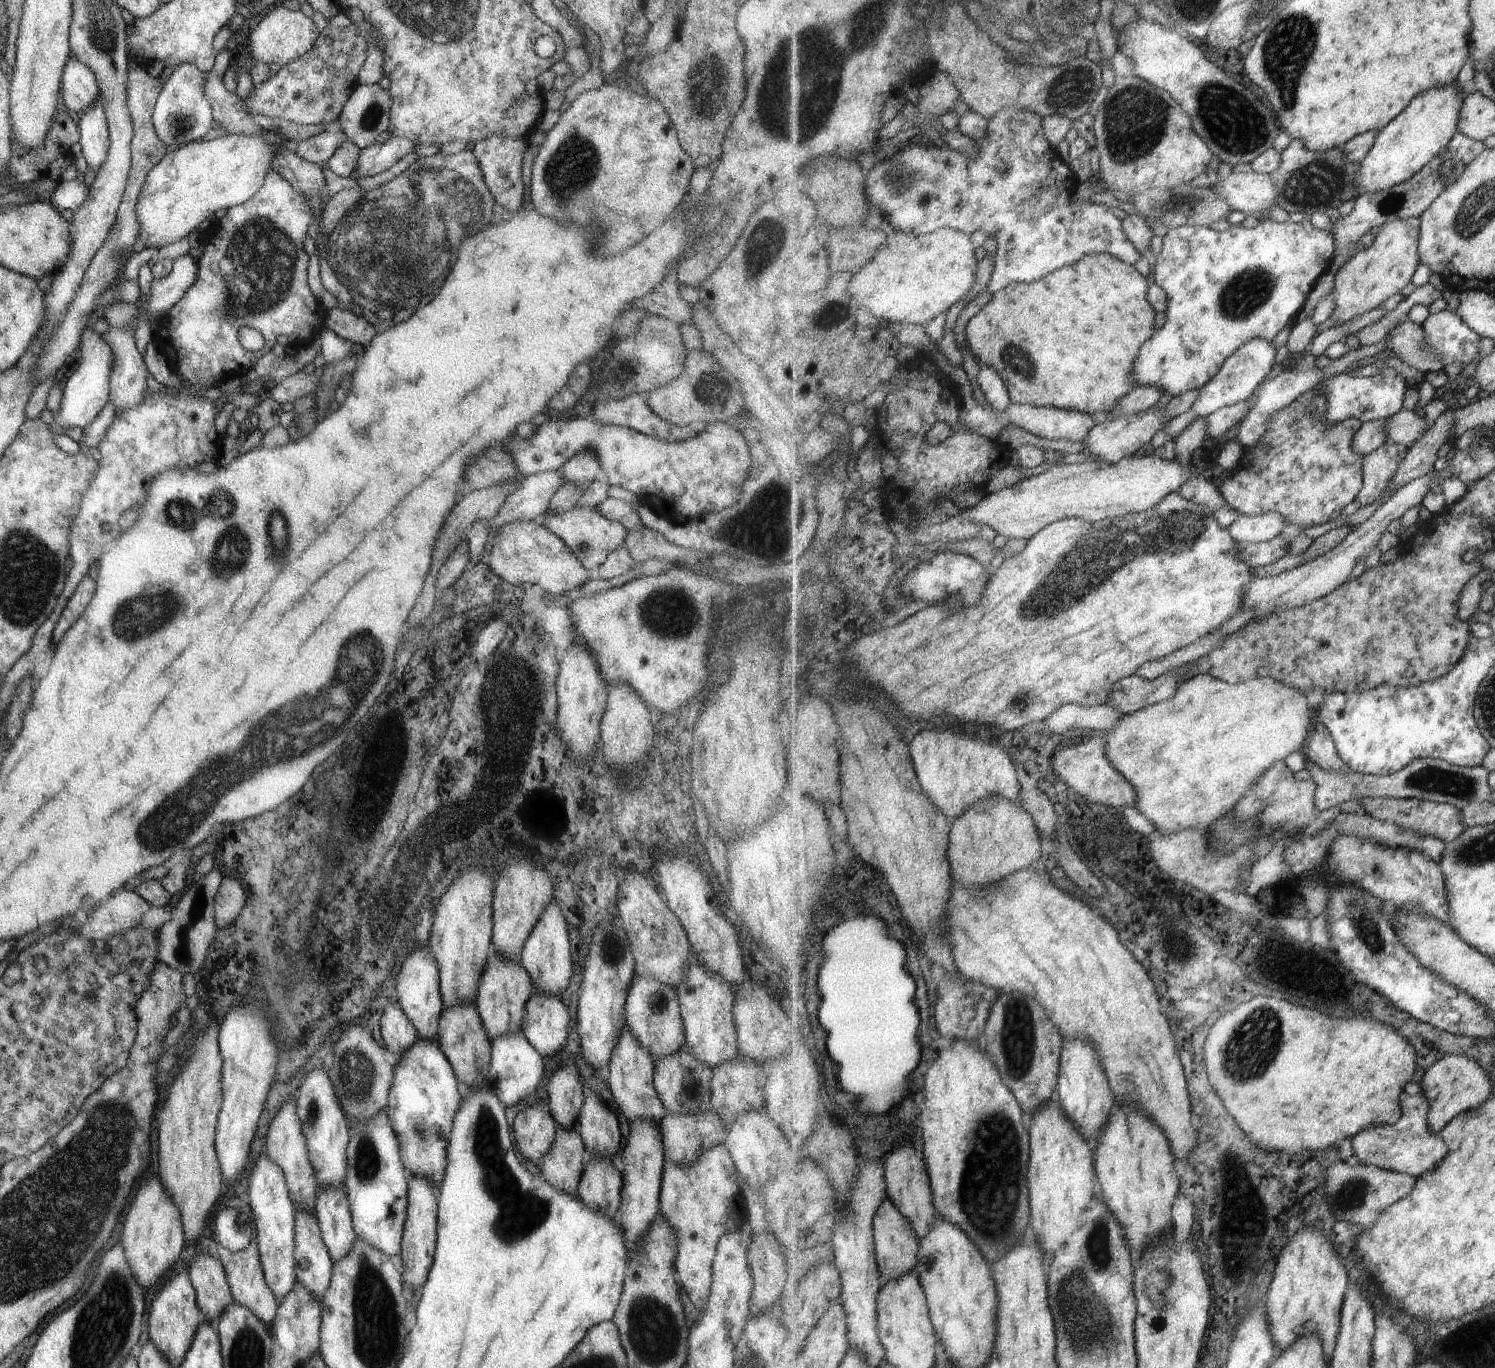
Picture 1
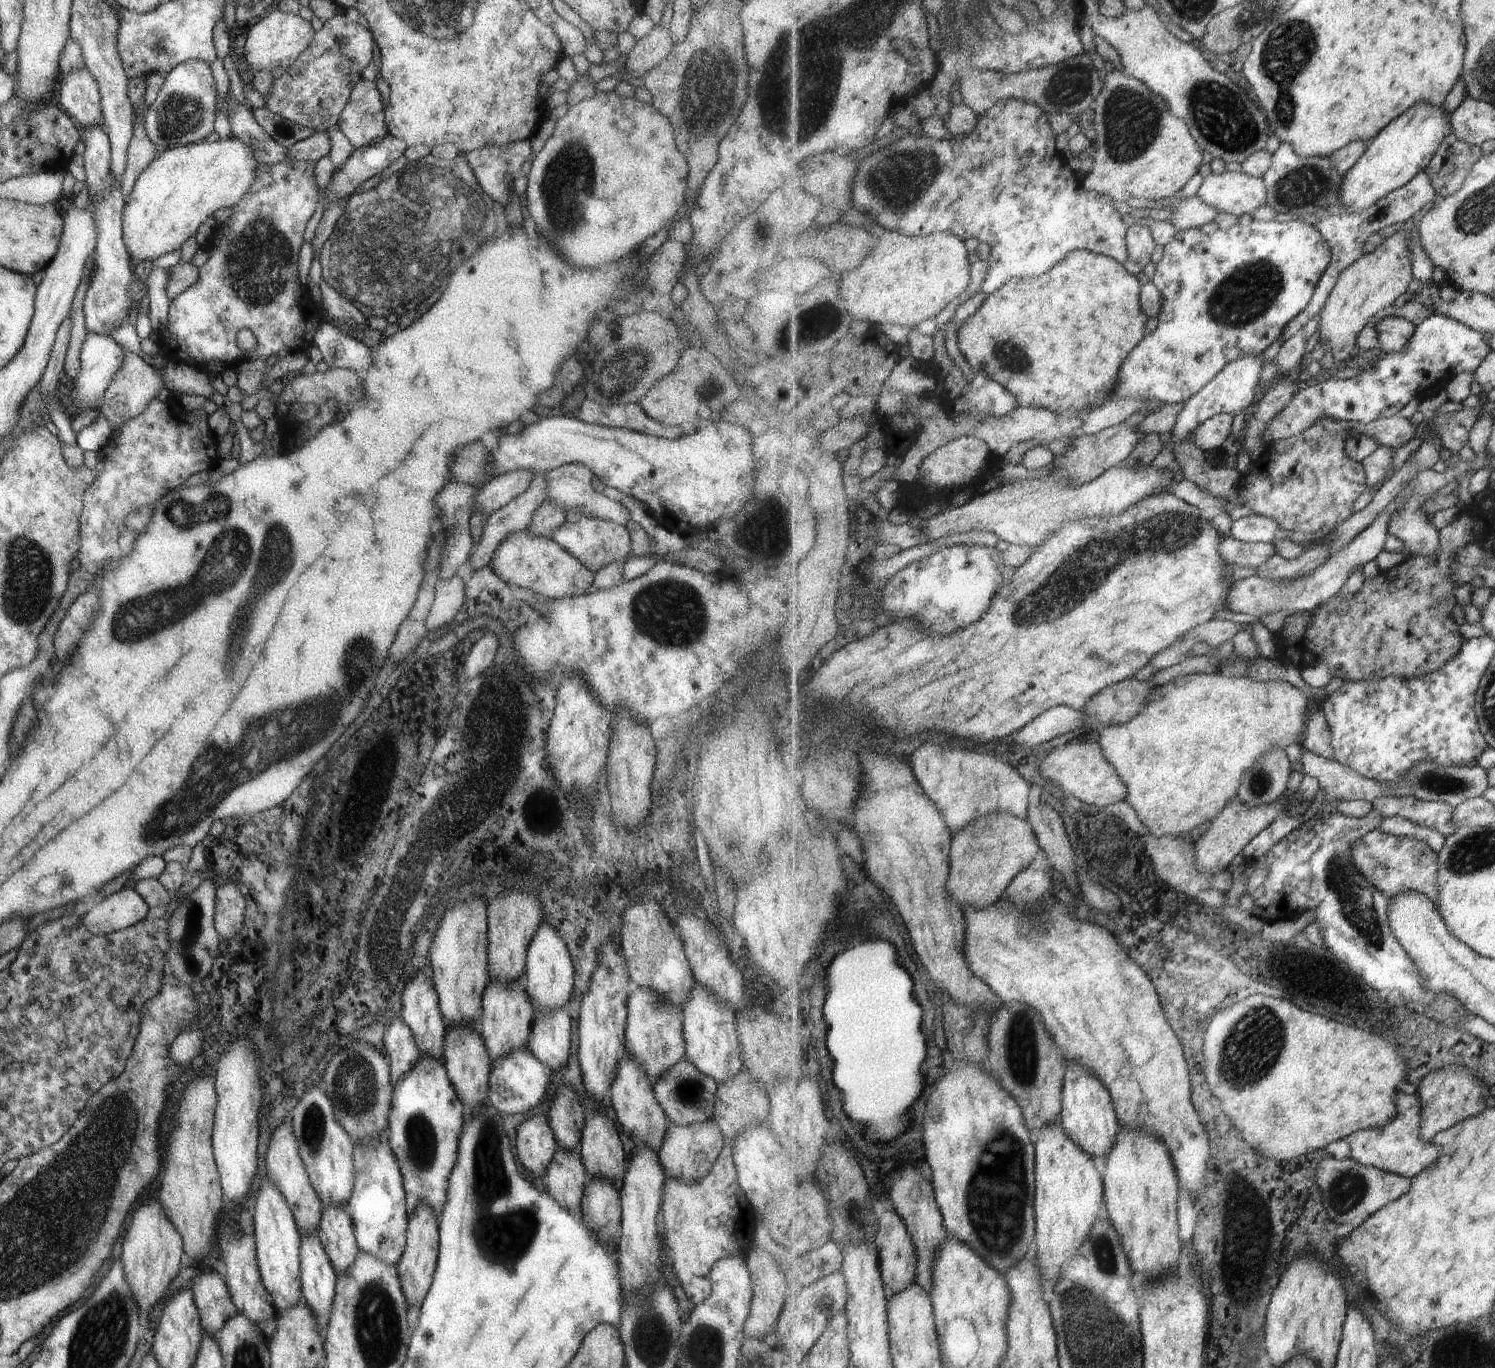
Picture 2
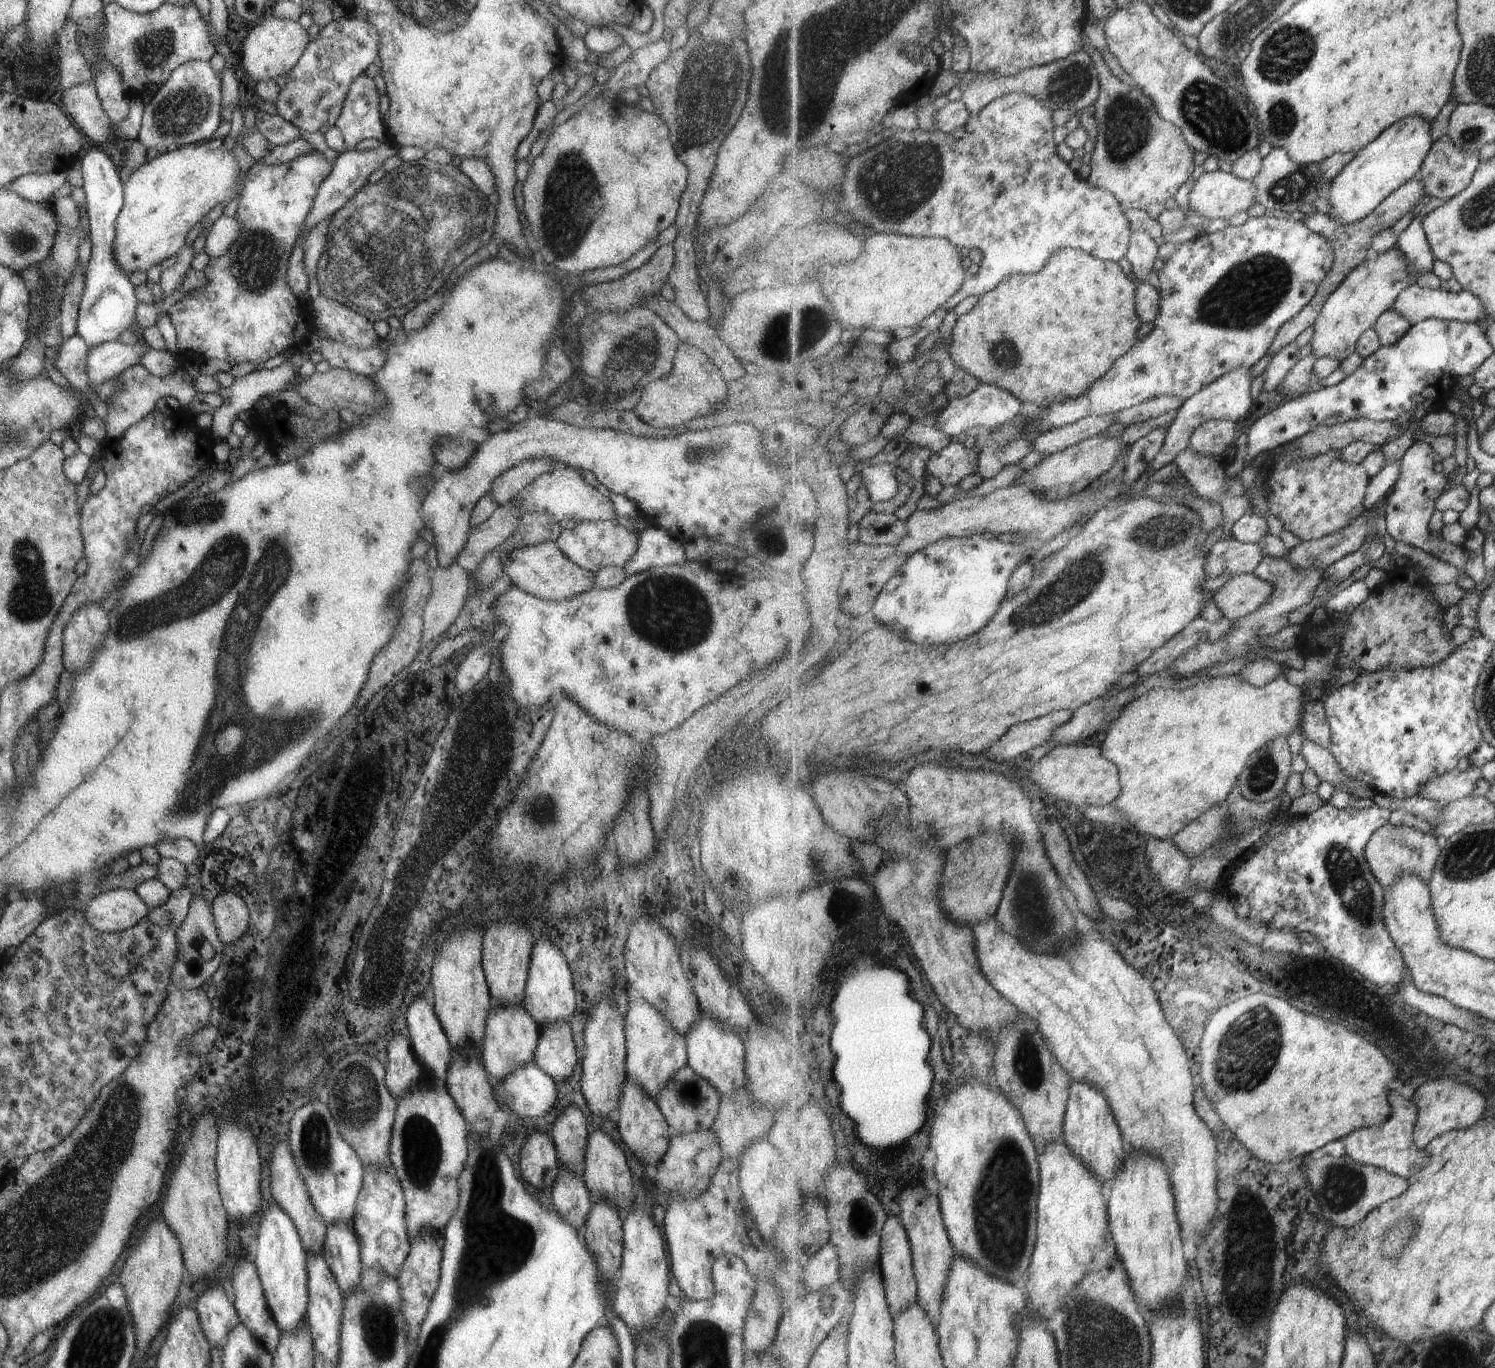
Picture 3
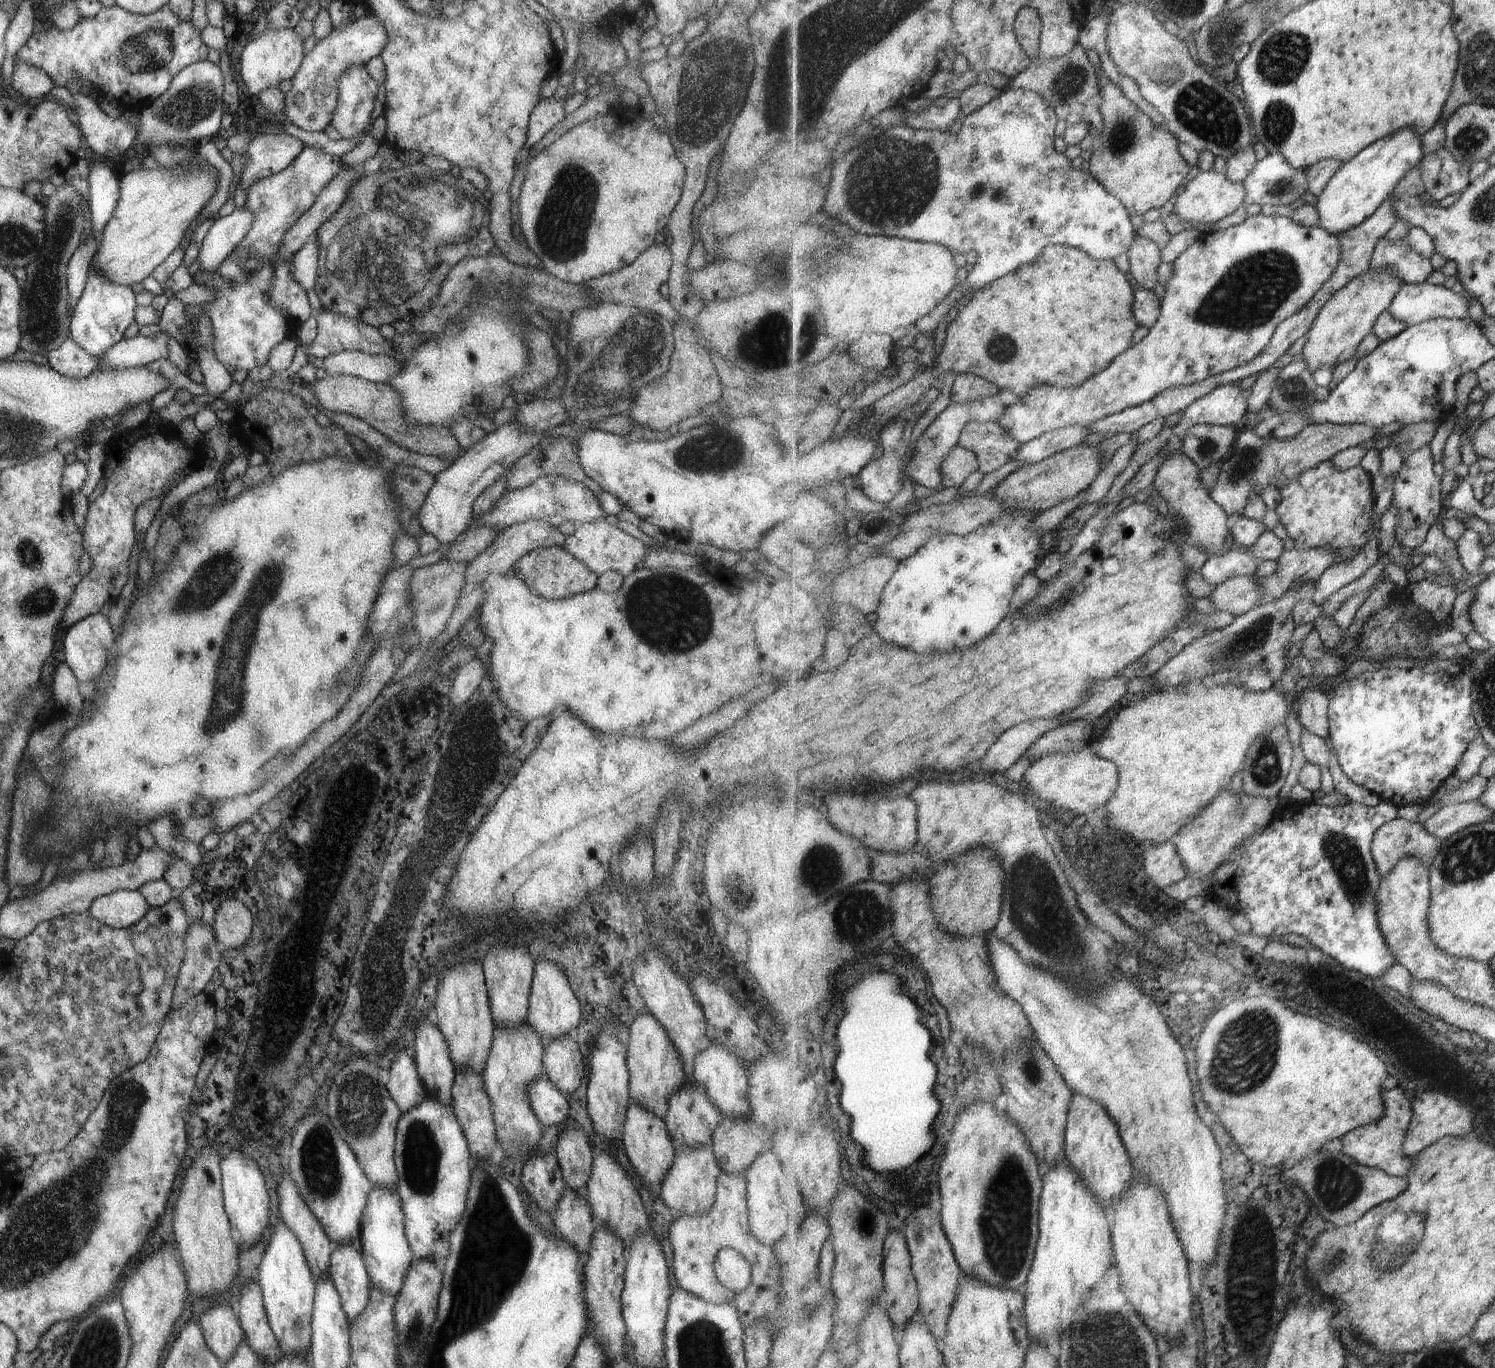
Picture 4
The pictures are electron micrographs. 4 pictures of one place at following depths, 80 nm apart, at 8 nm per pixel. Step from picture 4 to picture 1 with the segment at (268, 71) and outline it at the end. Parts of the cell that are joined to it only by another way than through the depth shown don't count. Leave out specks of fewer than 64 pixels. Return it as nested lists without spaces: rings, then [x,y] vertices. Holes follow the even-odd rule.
[[[280,5],[263,16],[251,30],[248,37],[248,48],[255,62],[264,62],[267,66],[275,62],[282,67],[307,52],[318,34],[319,30],[313,25],[311,17],[304,16],[300,11],[290,11]]]

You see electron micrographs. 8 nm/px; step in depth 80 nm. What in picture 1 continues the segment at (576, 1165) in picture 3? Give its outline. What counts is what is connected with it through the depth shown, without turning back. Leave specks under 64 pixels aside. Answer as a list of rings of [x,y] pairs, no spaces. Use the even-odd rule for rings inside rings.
[[[573,1062],[554,1072],[546,1086],[547,1108],[557,1126],[564,1129],[576,1127],[578,1114],[585,1095],[578,1068]]]

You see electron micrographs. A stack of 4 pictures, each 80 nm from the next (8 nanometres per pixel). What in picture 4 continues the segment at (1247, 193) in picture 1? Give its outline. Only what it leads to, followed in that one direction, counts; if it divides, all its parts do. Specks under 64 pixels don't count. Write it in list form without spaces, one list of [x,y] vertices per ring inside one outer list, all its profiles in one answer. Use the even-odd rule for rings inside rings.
[[[1200,171],[1198,175],[1186,184],[1186,187],[1176,196],[1171,213],[1179,215],[1185,222],[1197,225],[1199,228],[1219,222],[1237,210],[1237,206],[1245,206],[1246,188],[1243,183],[1232,181],[1225,173]]]

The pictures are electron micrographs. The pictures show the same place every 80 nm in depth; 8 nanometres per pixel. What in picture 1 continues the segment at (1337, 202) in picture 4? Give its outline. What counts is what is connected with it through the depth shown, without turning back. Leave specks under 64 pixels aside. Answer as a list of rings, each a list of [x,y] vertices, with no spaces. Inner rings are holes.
[[[1455,83],[1417,95],[1405,111],[1379,132],[1367,158],[1360,162],[1358,173],[1354,176],[1359,196],[1373,195],[1403,184],[1439,156],[1458,131],[1460,110],[1465,97]]]

